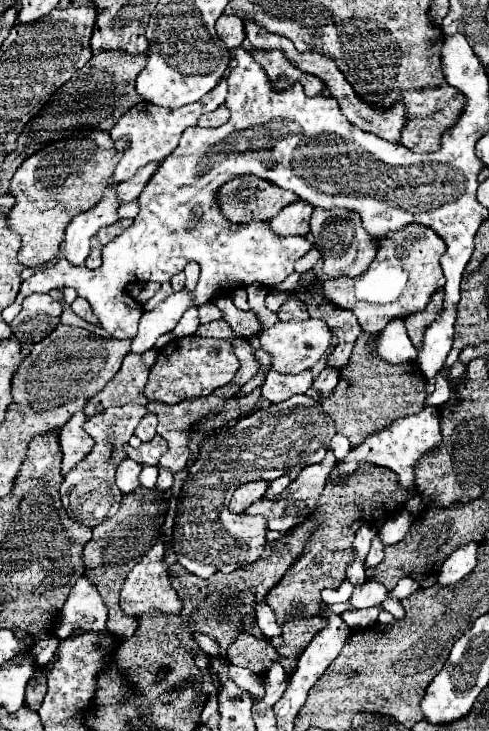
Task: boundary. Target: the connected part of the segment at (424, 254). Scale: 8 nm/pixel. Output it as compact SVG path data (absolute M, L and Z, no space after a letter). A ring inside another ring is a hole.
M406 225L394 233L388 233L366 273L356 279L330 279L316 285L310 293L326 295L334 305L352 311L358 317L362 331L380 333L392 319L404 319L416 311L422 311L430 297L444 287L444 273L440 257L446 253L446 243L438 233L426 225Z

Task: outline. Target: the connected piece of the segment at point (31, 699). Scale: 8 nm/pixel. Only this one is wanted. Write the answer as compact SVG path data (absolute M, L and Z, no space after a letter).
M56 655L50 659L48 665L38 665L38 663L34 665L34 675L32 675L30 683L26 685L26 705L32 711L38 711L42 705L42 699L46 695L46 675L52 669L54 659L56 659Z

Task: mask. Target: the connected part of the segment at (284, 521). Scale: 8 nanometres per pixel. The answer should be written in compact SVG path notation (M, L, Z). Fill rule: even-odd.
M328 451L328 453L326 453L326 459L324 459L322 463L318 463L318 465L308 465L306 469L302 469L300 475L298 475L298 479L294 479L294 481L288 485L288 489L282 491L274 501L260 499L260 501L256 501L254 505L250 505L250 507L246 509L246 513L248 513L248 515L264 515L264 517L270 521L270 529L276 529L276 531L288 531L290 527L304 523L304 521L312 515L314 505L316 505L316 501L318 501L318 497L322 495L322 489L324 489L324 485L326 485L326 477L328 477L328 473L334 469L334 465L336 465L336 457L334 457L332 451Z

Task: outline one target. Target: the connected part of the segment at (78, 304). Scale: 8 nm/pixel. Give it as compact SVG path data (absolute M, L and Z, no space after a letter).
M76 299L72 305L72 311L78 315L78 317L82 317L82 319L86 319L86 321L90 321L90 323L98 323L98 317L92 313L92 307L90 307L90 303L86 301L86 299Z

